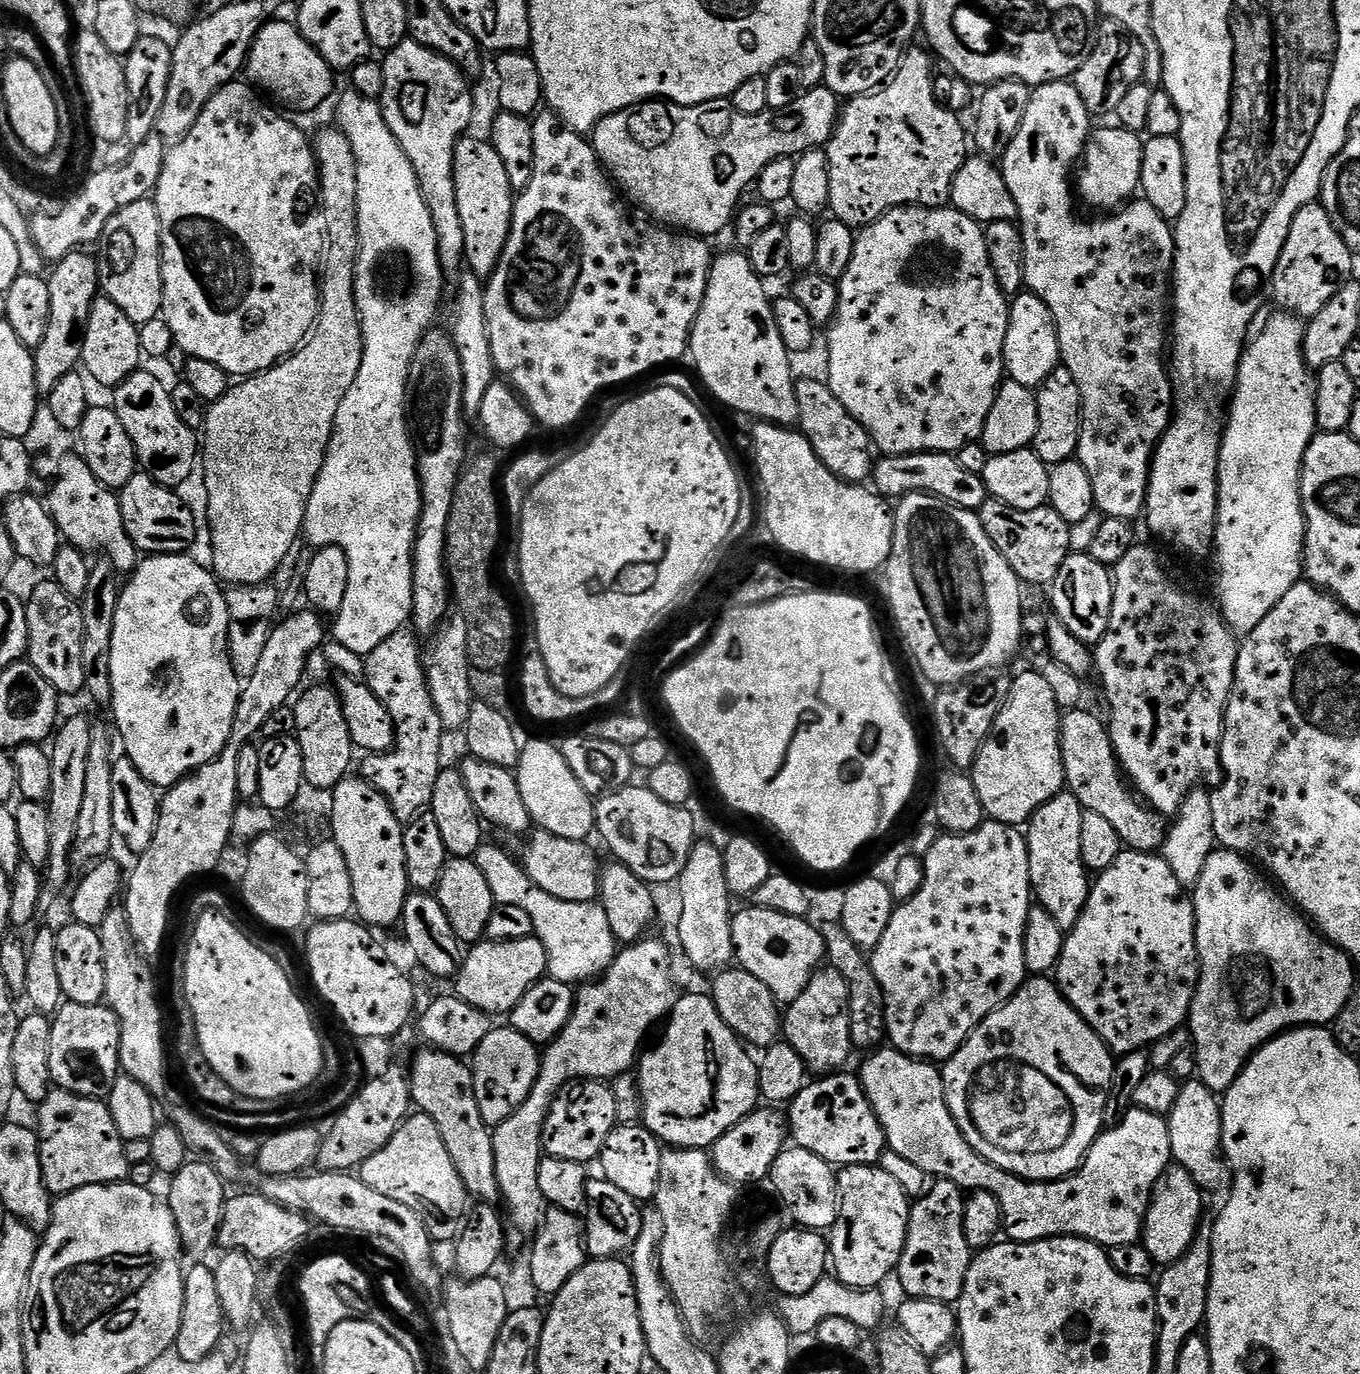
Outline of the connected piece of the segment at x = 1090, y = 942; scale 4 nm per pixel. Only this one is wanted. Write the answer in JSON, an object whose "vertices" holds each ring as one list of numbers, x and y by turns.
{"vertices":[[1131,850,1121,851,1118,858,1109,868,1105,868,1091,881,1088,889,1088,901,1078,918,1076,925,1064,937,1062,954,1054,969,1054,980,1058,985,1064,999,1072,1005,1073,1010,1083,1018,1094,1031,1104,1039,1105,1046,1109,1052,1117,1057,1122,1057,1149,1046,1169,1036,1187,1021,1189,1012,1192,1011,1192,998,1194,985,1198,979,1198,961,1196,958,1196,911,1192,905,1192,897,1174,878,1174,870,1165,862,1163,855,1151,852,1133,852]]}

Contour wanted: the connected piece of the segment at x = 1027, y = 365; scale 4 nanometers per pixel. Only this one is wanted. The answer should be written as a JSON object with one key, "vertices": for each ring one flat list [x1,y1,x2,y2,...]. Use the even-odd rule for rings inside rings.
{"vertices":[[1027,290,1011,297,1004,343,1004,370,1007,379,1035,390,1061,364,1056,319,1054,314,1050,314,1046,302]]}

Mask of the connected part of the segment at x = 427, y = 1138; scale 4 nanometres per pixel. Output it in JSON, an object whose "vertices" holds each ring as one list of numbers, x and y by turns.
{"vertices":[[423,1114,409,1115,394,1138,360,1165,358,1175,370,1190,378,1190,378,1194,386,1194,386,1198,394,1198,394,1202,402,1202,402,1206,410,1206,415,1212,429,1217,445,1216,448,1220,456,1220,461,1215,461,1219,470,1204,466,1186,462,1178,458,1178,454,1162,450,1162,450,1150,446,1150,438,1126]]}

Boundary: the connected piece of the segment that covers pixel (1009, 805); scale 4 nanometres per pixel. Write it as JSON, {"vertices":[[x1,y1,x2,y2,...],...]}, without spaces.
{"vertices":[[1039,671,1024,672,1009,683,1008,695,996,716,992,733,985,738,970,769,978,798,991,819,1002,824,1023,825,1065,787,1060,749,1061,715,1054,690,1050,690]]}

